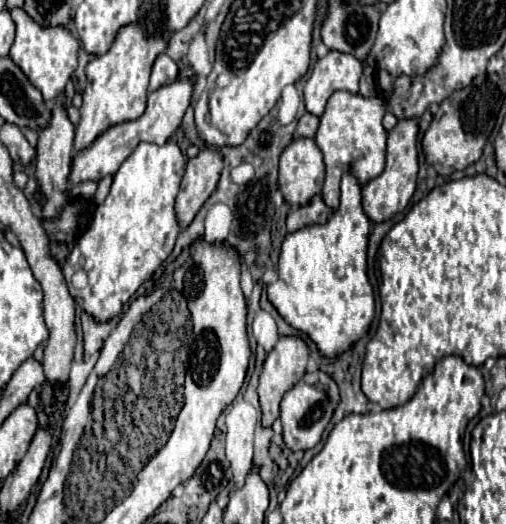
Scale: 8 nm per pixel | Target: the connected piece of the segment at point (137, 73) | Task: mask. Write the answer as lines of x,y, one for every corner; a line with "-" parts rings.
133,22
119,30
111,50
103,56
91,60
85,68
87,72
87,88
83,92
81,120
75,126
75,152
81,152
105,132
113,124
123,124
129,120
137,120
143,116
147,104
147,84
149,72
155,58
165,50
165,38
155,34
153,38
145,38
141,30
141,22

